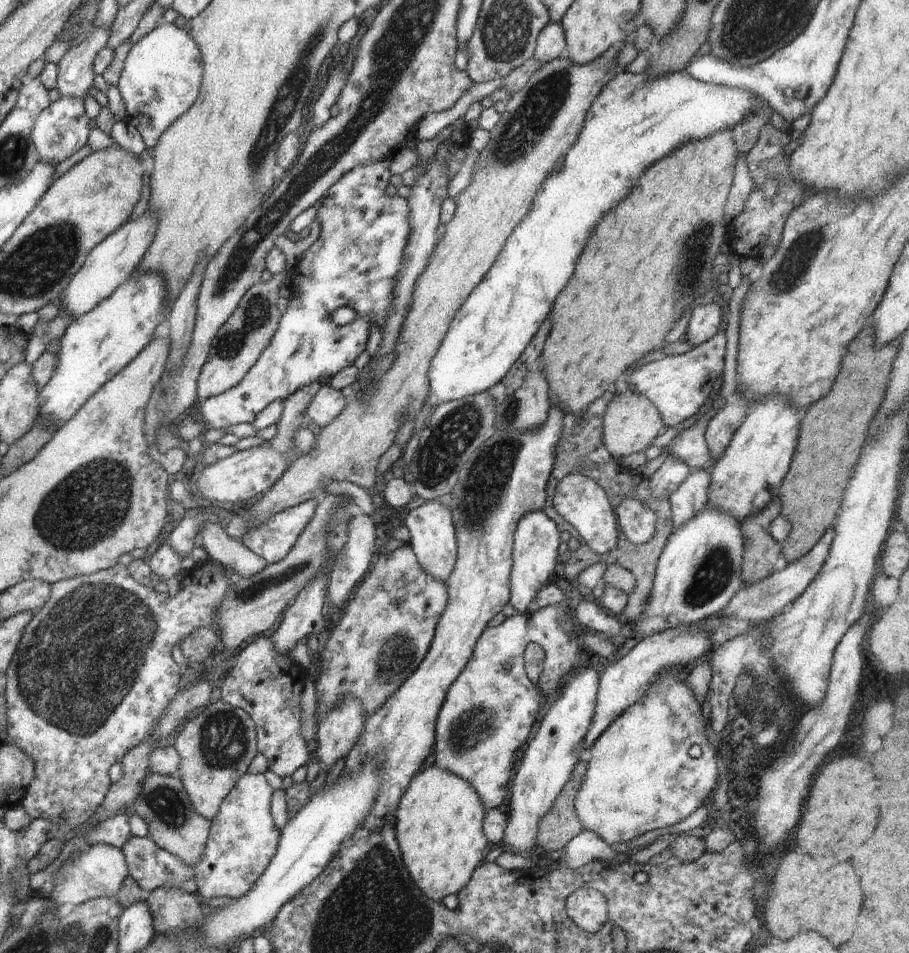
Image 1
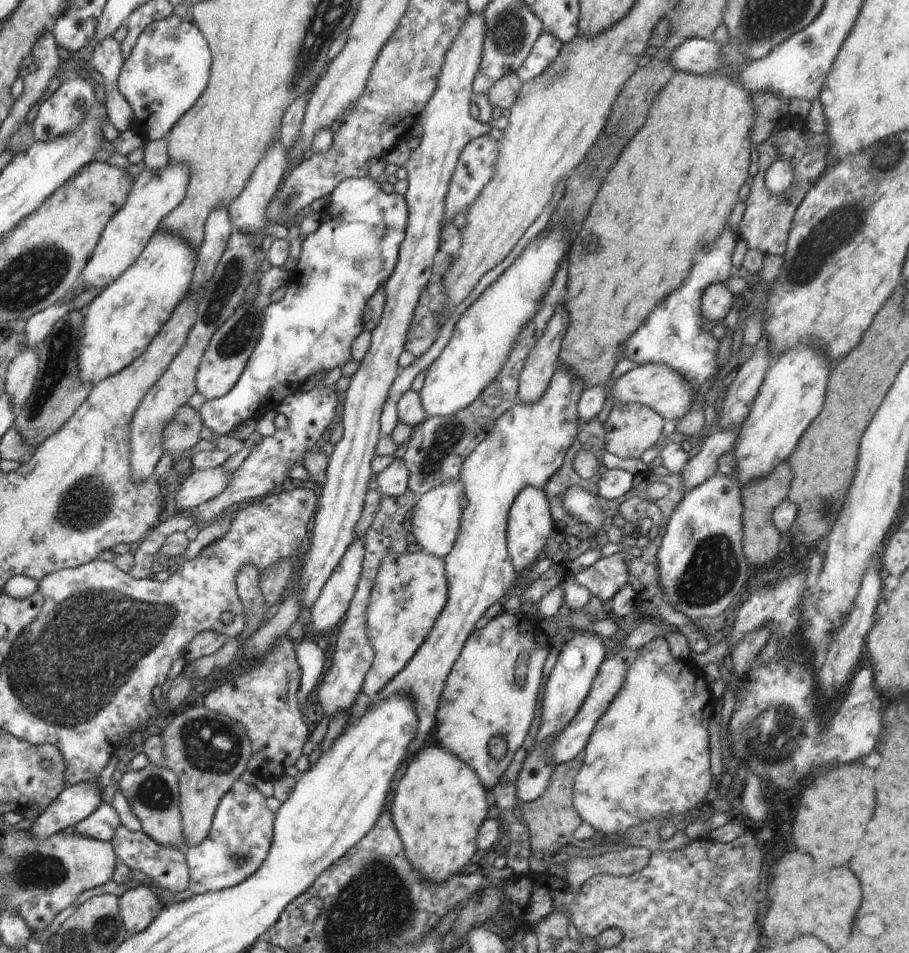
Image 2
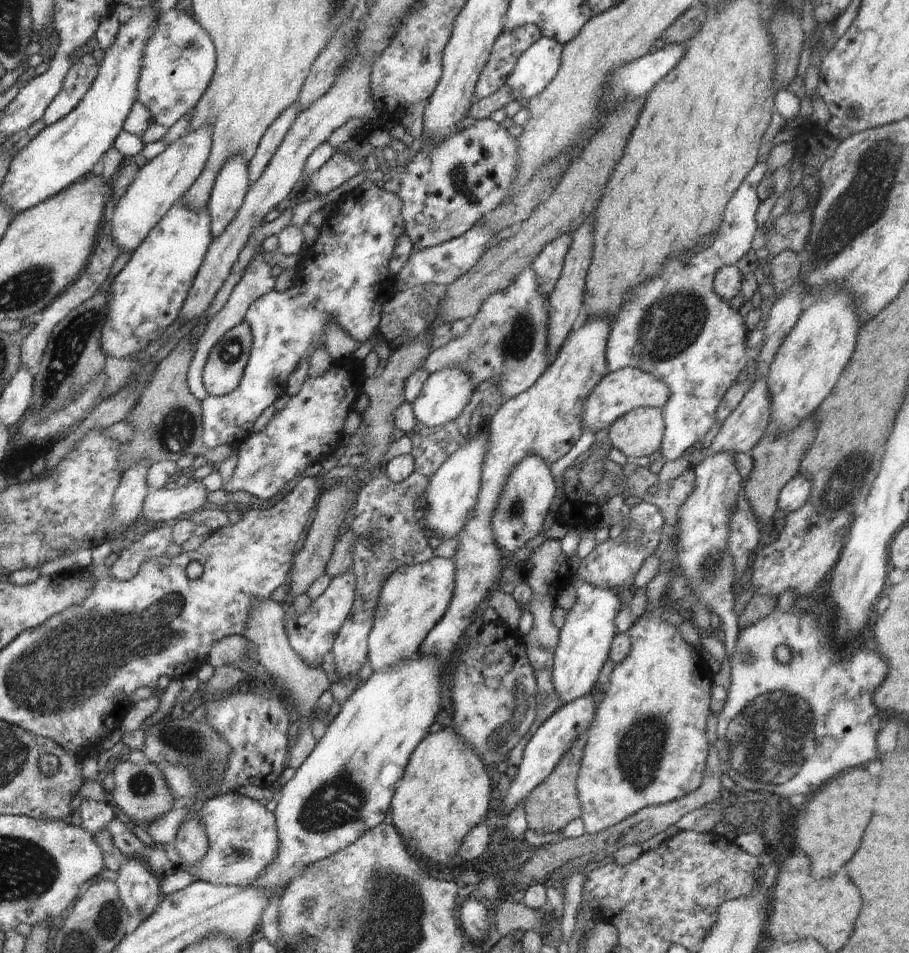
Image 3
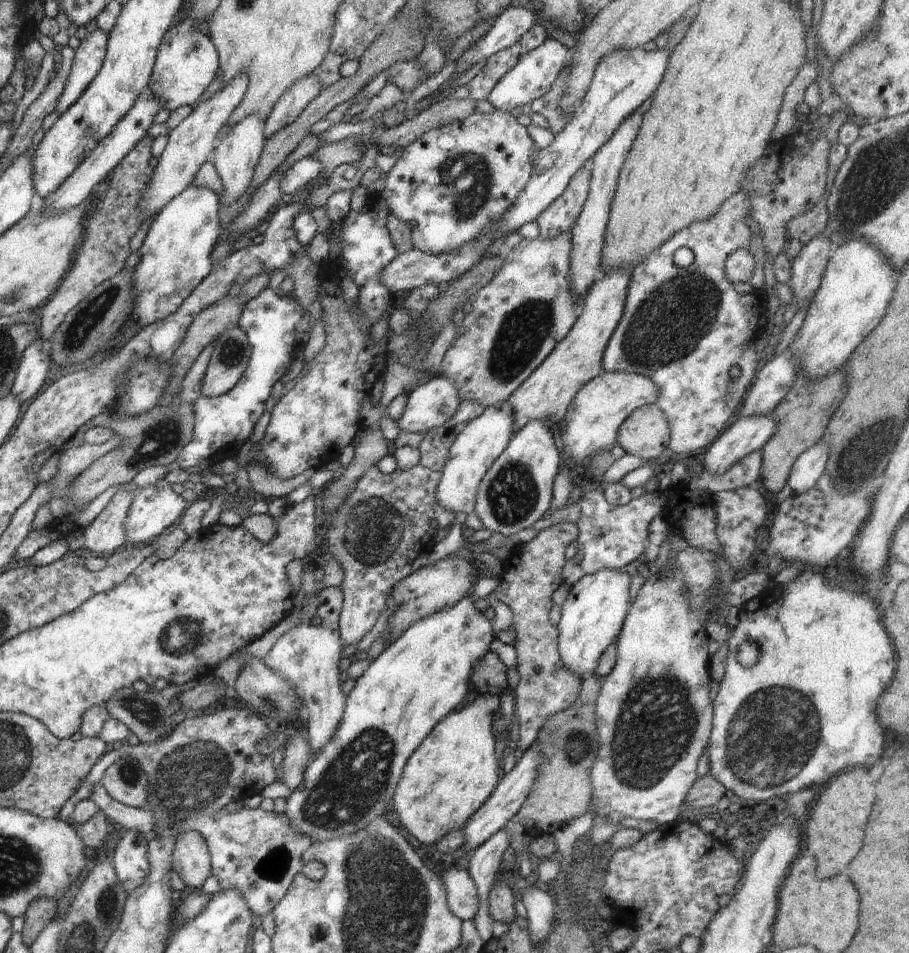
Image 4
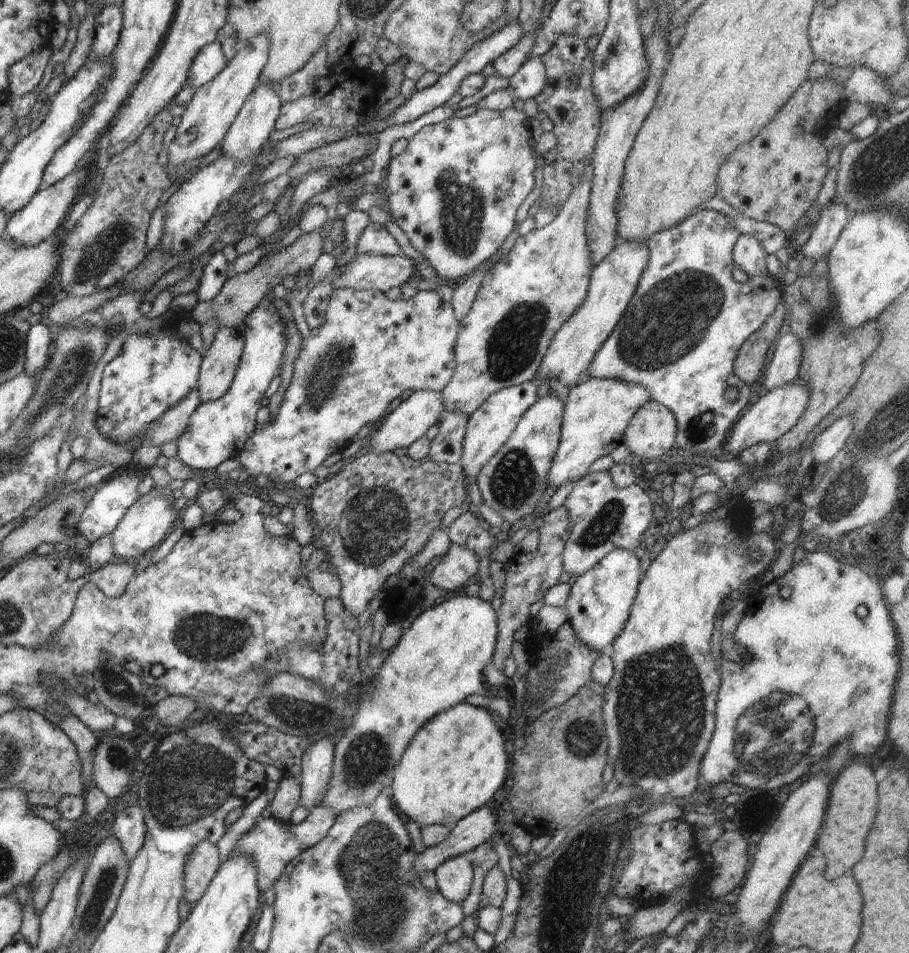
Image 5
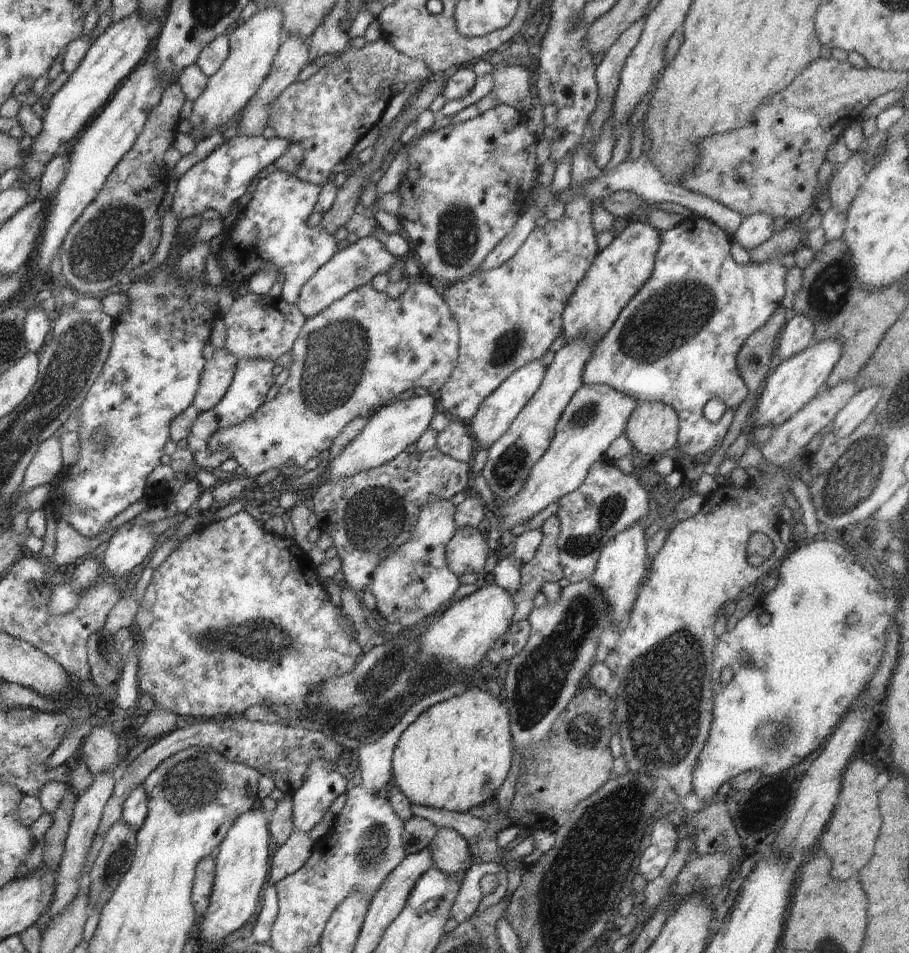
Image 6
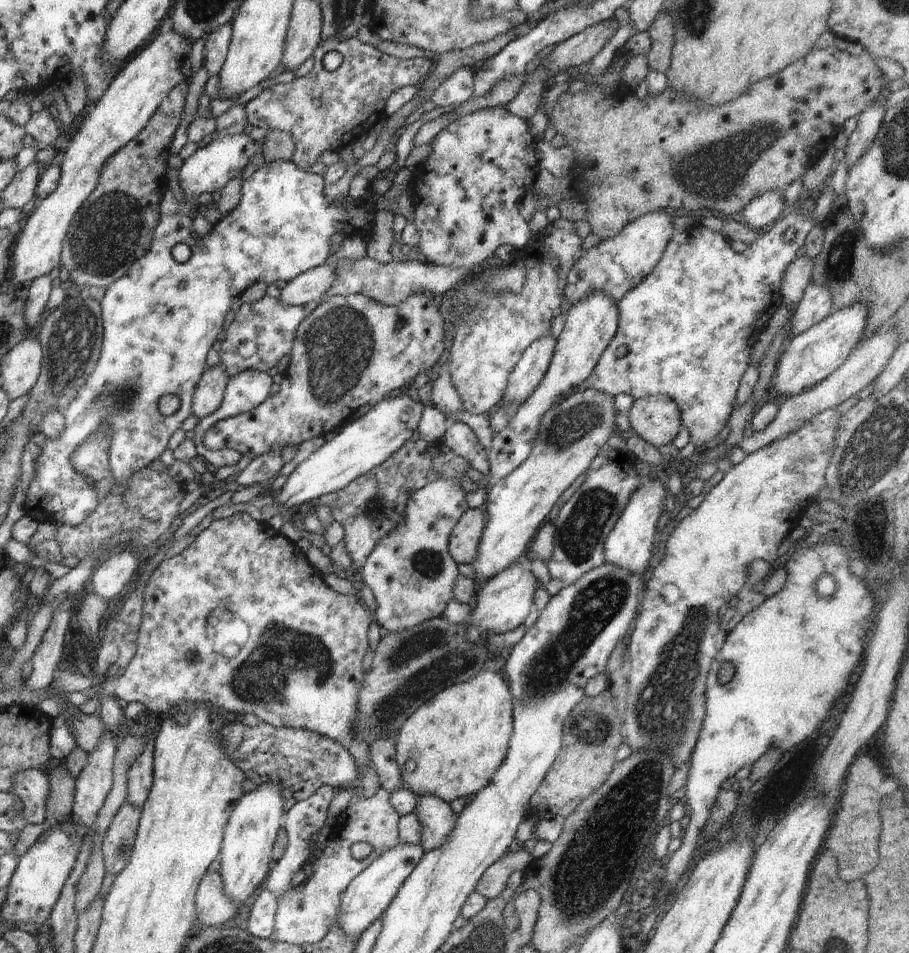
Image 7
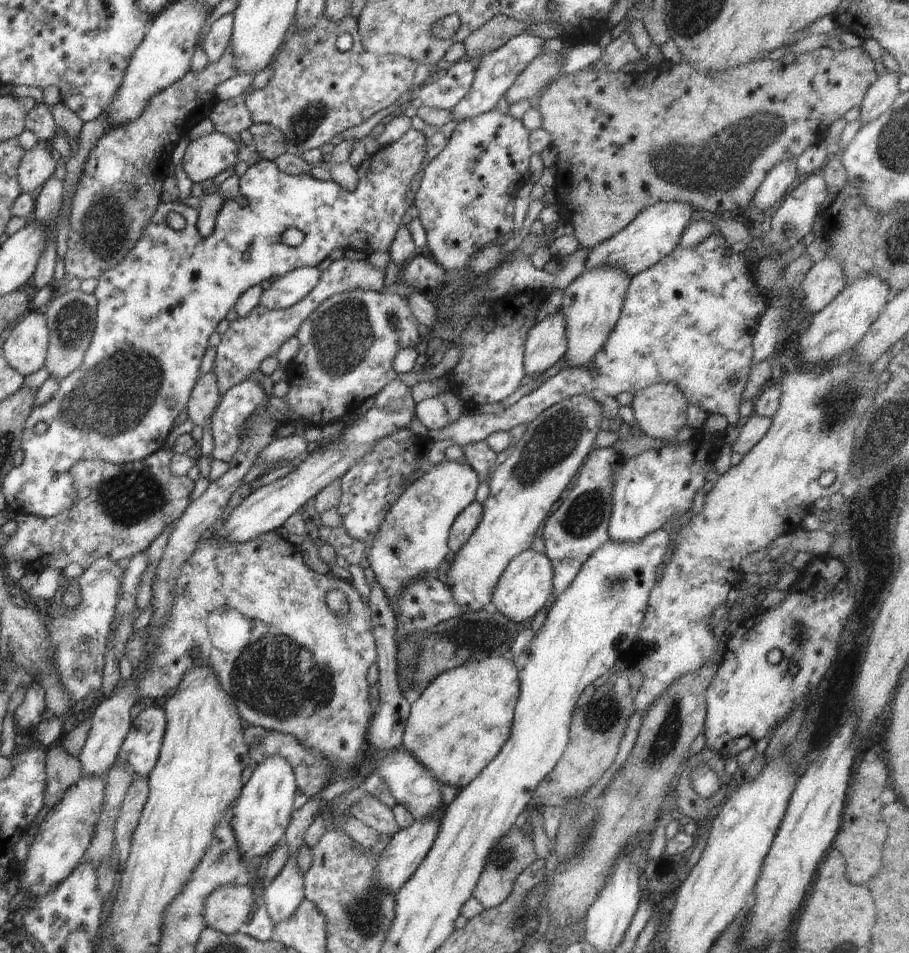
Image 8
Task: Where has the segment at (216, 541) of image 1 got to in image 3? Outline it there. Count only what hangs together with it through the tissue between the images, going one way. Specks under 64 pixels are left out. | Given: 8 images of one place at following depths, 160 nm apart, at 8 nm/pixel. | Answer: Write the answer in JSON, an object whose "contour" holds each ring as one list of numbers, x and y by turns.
{"contour":[[270,598,263,601,258,599,257,603,249,608,245,629,240,635,257,646,258,662,272,674,278,683,283,684,285,689,288,688,289,696,293,700,288,703,294,703,299,712,299,731,292,739,287,760,287,766,296,770,312,754,316,746,316,738,312,735,312,723,308,720,308,716,312,708,317,706,318,698,322,696,322,693,329,690,331,683,325,671,306,665,304,659,300,658,300,655,290,646,285,629,288,613,288,606,284,603,278,603]]}

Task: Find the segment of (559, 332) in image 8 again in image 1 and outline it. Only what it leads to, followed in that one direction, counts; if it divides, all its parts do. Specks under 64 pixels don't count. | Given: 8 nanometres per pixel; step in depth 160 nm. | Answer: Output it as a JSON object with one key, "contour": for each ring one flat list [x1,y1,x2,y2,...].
{"contour":[[427,501,424,505,403,515,403,525,410,531,408,544,412,547,424,572,446,584,455,567,457,559,457,536,449,506,435,501]]}

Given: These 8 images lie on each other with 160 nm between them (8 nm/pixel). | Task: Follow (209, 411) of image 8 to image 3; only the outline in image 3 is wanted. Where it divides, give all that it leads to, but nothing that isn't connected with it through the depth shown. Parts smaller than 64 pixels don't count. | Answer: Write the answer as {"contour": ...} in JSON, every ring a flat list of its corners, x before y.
{"contour":[[245,320,225,332,210,351,202,371,201,379,208,395,223,397,239,385,252,345,253,334]]}

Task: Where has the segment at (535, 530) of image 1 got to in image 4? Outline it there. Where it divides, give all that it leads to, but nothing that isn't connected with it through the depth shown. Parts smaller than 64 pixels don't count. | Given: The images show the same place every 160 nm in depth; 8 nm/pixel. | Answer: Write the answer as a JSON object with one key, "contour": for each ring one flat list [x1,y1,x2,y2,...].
{"contour":[[539,420,529,422,512,436,476,493,475,512,484,529,509,537,530,528,551,508,554,479,564,459,557,449,557,439,558,433]]}

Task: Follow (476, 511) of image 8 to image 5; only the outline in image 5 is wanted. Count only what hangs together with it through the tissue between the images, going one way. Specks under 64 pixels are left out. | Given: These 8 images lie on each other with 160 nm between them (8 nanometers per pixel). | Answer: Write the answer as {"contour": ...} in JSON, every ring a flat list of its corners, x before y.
{"contour":[[450,545,434,564,431,582,448,592,459,592,461,588,475,580,479,574,479,558,470,549]]}

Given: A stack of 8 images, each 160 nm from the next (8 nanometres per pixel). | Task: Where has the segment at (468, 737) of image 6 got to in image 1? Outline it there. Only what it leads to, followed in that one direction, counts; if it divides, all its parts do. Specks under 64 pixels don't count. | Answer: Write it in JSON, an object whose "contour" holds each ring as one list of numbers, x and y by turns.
{"contour":[[431,762,414,775,395,812,395,839,399,842,410,876,428,898,440,903,448,894,458,894,470,882,472,873,483,862,485,853,490,848,483,831,485,811,474,787,458,775,442,770]]}

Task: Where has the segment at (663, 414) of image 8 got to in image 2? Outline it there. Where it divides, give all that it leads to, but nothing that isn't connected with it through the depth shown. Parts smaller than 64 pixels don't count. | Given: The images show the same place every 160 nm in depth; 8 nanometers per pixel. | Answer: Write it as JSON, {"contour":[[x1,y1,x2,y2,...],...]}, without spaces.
{"contour":[[616,403,603,424,605,449,620,458,640,458,643,452,660,442,664,418,649,406,638,403]]}

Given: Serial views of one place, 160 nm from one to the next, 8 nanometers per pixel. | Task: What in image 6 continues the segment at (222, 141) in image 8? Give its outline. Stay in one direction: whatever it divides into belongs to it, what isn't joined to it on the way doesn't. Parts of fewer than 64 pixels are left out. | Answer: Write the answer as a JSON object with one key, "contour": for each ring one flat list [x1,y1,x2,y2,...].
{"contour":[[234,137,220,145,204,160,185,172,177,182,170,211,180,222,201,215,205,210,218,210,221,216,227,215,232,204,248,193,250,182,266,168,287,152,291,142,282,137,265,139,257,137]]}

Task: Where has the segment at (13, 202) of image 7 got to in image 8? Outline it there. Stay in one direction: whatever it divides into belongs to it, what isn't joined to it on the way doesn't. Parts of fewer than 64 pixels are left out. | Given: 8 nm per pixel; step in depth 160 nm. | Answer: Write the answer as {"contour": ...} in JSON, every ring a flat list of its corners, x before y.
{"contour":[[38,141,31,150,24,153,18,169,18,184,21,194,34,194,38,189,54,175,58,161,51,156,50,151,46,151,46,143]]}

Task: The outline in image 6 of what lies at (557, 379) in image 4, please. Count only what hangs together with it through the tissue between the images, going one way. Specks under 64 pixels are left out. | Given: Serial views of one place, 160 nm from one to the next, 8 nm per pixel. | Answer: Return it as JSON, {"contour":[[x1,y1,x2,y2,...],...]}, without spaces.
{"contour":[[630,219,620,236,601,251,592,261,584,280,571,296,562,315,559,344,569,345,572,341,585,339,597,343,614,326,622,309,649,279,655,265,659,247,659,231,648,223]]}

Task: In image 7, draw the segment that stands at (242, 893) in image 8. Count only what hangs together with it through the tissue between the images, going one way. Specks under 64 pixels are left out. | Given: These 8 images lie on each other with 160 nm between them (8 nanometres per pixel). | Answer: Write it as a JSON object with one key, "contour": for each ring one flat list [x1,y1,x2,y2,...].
{"contour":[[206,872,195,895,196,918,205,927,224,927,238,916,238,906,224,894,218,872]]}

